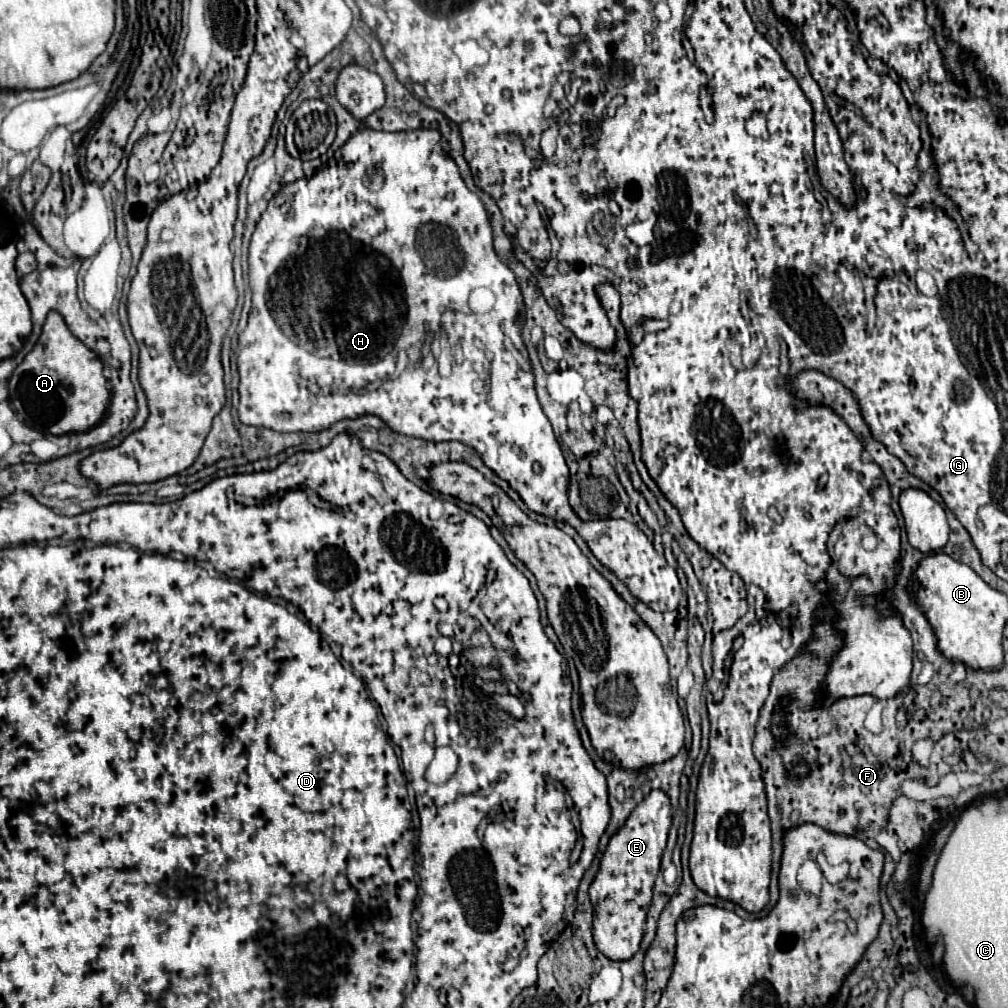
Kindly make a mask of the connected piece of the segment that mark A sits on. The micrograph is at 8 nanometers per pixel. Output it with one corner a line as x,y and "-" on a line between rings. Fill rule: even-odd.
49,311
37,345
9,377
9,403
25,425
45,435
89,431
103,419
109,405
103,363
67,329
57,311

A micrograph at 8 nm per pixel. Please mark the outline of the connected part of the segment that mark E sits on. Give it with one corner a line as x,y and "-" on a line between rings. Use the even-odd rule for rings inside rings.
651,791
629,815
625,825
611,837
601,869
589,887
589,897
595,909
593,939
597,949
613,959
631,959
645,933
645,919
653,897
653,883
659,873
661,855
667,845
667,835
673,823
673,809
665,791

